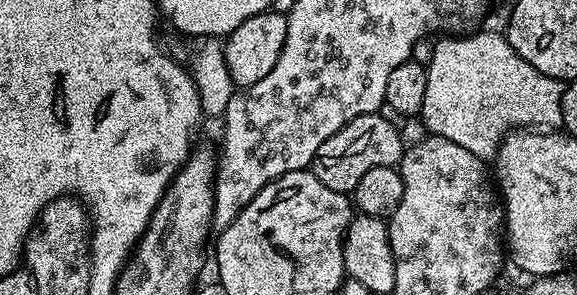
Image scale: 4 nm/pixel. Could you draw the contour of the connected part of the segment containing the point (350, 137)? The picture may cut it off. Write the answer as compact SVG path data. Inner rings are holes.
M369 112L363 116L352 118L343 128L336 130L320 150L316 150L312 171L328 190L353 193L356 182L368 174L368 170L376 170L376 166L389 168L401 165L404 143L393 119L385 120L378 112Z

